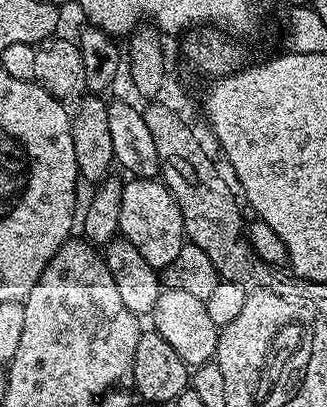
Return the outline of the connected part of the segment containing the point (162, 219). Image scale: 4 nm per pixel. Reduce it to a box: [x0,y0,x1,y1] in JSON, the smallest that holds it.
[120,177,187,268]

